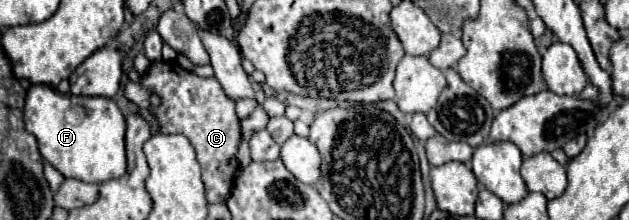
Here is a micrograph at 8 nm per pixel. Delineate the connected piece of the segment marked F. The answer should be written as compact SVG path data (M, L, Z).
M32 85L26 95L24 125L36 137L42 157L64 177L104 183L124 175L126 121L112 99L60 93L48 85Z

